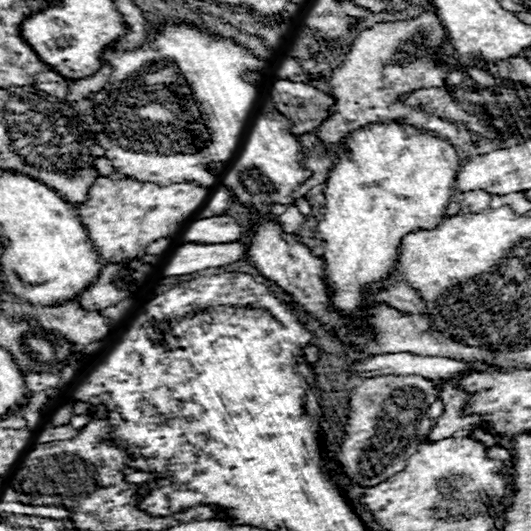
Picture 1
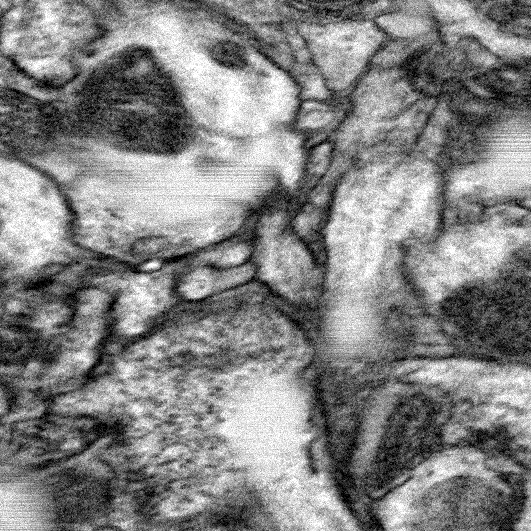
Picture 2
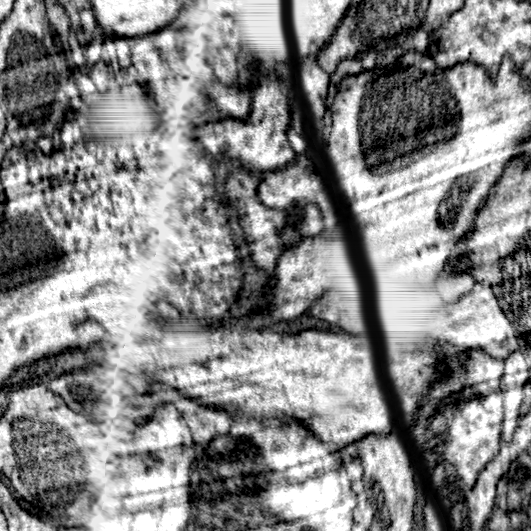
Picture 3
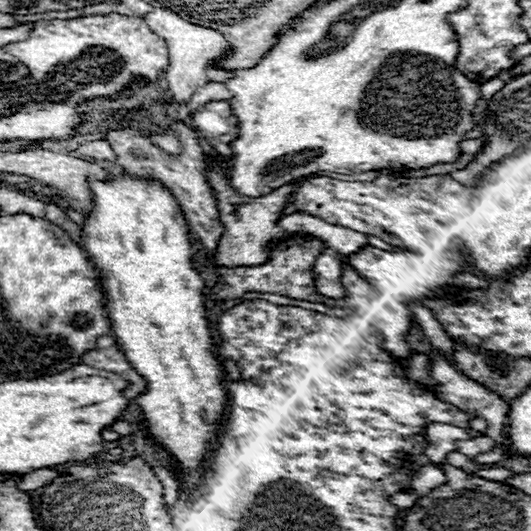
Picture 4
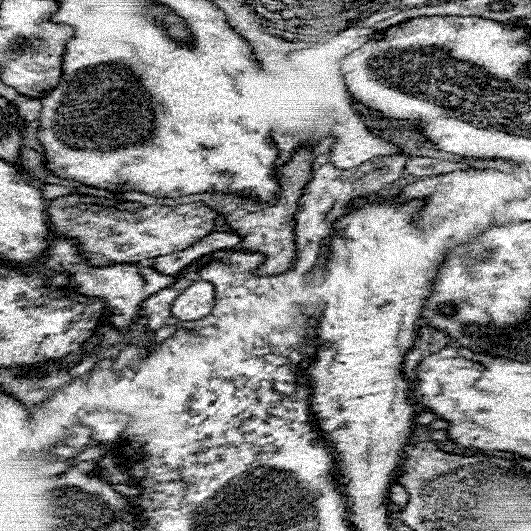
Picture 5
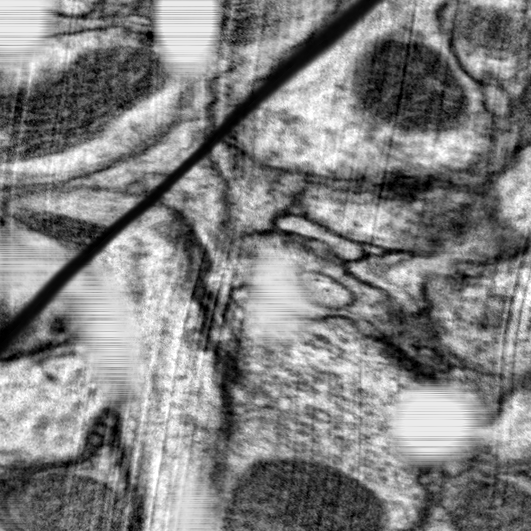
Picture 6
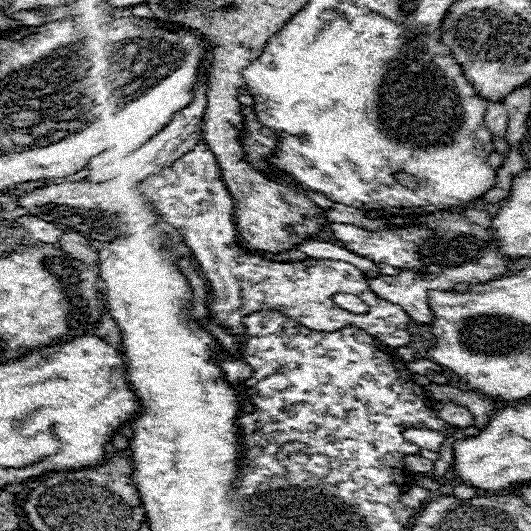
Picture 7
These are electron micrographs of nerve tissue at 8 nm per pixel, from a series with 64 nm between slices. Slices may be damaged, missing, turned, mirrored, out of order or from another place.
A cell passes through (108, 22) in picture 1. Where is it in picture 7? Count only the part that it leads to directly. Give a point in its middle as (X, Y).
(496, 33)

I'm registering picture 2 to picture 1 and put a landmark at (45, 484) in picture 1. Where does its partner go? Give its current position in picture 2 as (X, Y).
(53, 500)

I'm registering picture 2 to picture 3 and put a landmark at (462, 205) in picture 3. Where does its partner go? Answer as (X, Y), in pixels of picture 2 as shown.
(217, 35)

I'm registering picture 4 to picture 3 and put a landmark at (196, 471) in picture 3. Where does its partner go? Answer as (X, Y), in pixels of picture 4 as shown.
(58, 369)

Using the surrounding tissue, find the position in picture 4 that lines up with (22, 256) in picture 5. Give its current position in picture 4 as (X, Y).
(499, 257)

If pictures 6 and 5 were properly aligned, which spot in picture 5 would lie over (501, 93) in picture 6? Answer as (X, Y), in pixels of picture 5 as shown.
(21, 110)

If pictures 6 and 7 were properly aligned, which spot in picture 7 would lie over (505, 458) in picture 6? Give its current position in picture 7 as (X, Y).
(485, 473)

